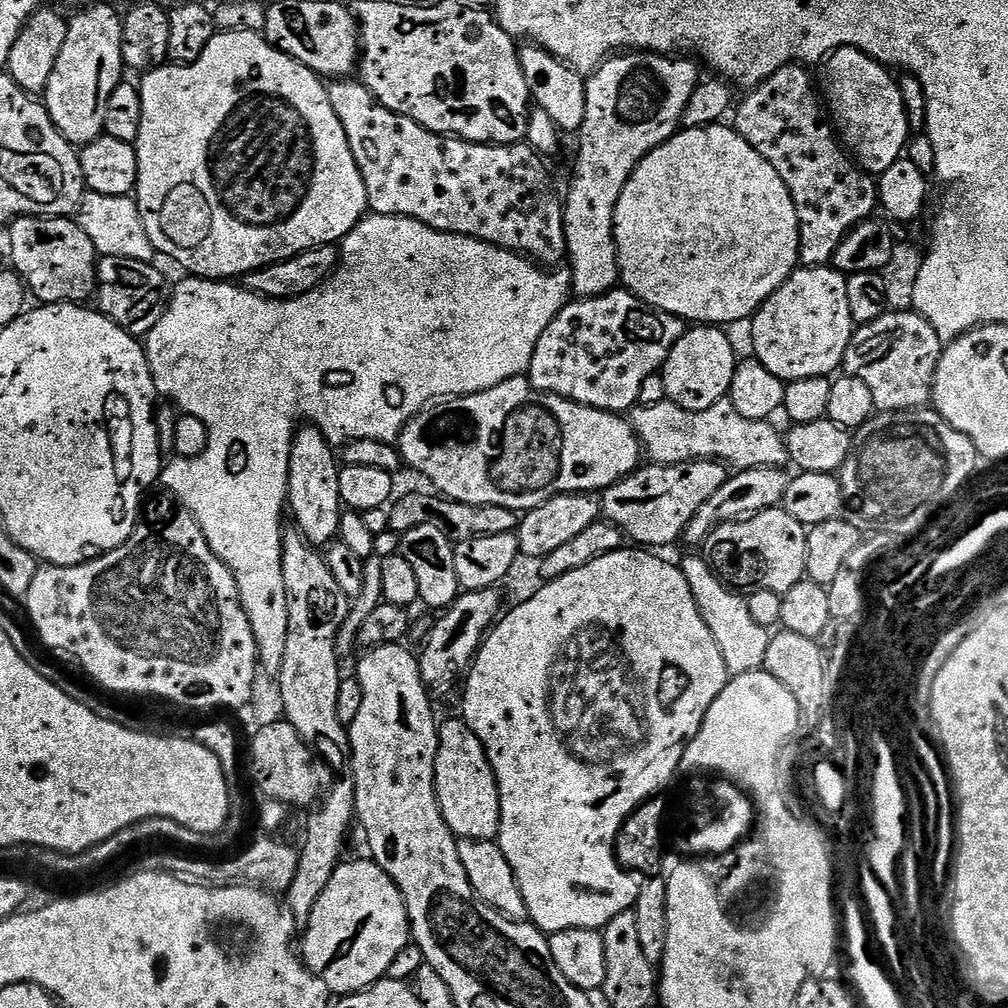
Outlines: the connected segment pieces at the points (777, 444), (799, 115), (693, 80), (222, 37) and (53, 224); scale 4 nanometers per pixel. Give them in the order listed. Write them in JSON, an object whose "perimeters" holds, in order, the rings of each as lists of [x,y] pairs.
{"perimeters":[[[[728,396],[704,411],[682,410],[666,398],[652,406],[638,406],[631,411],[630,416],[630,423],[641,447],[653,463],[683,464],[690,460],[715,459],[739,471],[754,468],[785,469],[791,463],[783,433],[779,433],[771,421],[743,418],[734,409],[732,399]]],[[[799,63],[788,64],[757,88],[751,89],[745,95],[748,97],[741,102],[740,109],[739,104],[735,109],[734,127],[741,138],[750,142],[750,146],[754,146],[754,150],[758,150],[758,154],[762,154],[762,158],[778,170],[782,182],[786,182],[800,223],[800,264],[805,268],[818,268],[831,261],[848,232],[869,219],[875,213],[872,211],[877,211],[878,184],[842,147],[833,125],[826,119],[813,73],[811,76],[808,72],[811,71]]],[[[639,50],[629,51],[627,54],[613,54],[591,73],[586,80],[586,122],[580,127],[578,139],[580,139],[580,149],[576,152],[576,173],[572,176],[572,185],[568,188],[568,200],[563,201],[564,205],[564,229],[566,230],[566,246],[568,254],[567,263],[570,265],[572,273],[571,295],[576,298],[585,300],[593,300],[596,296],[605,296],[608,292],[613,291],[617,287],[620,280],[620,263],[618,262],[618,254],[616,253],[616,227],[614,226],[614,210],[618,206],[618,198],[622,194],[622,190],[626,186],[626,182],[631,178],[634,169],[643,162],[644,157],[648,153],[653,152],[660,144],[665,144],[671,136],[676,135],[681,127],[681,120],[687,103],[694,94],[696,85],[701,83],[700,76],[701,65],[692,58],[677,58],[672,54],[661,54],[658,52],[641,52]]],[[[217,31],[201,56],[192,64],[168,62],[145,71],[142,77],[144,81],[138,84],[142,98],[142,126],[135,143],[138,182],[134,199],[142,214],[146,234],[150,234],[150,242],[154,242],[157,253],[181,264],[188,271],[185,273],[201,280],[228,282],[233,278],[243,278],[259,268],[294,258],[299,252],[310,250],[317,244],[343,241],[369,211],[366,182],[358,170],[358,162],[354,162],[346,130],[342,130],[342,122],[338,122],[338,114],[334,114],[334,106],[330,106],[325,81],[305,64],[299,64],[293,56],[279,52],[261,33]]],[[[21,216],[10,225],[12,232],[12,260],[29,293],[37,296],[40,304],[78,304],[88,302],[96,295],[97,254],[94,242],[85,238],[84,231],[72,218],[45,218],[42,216]]]]}

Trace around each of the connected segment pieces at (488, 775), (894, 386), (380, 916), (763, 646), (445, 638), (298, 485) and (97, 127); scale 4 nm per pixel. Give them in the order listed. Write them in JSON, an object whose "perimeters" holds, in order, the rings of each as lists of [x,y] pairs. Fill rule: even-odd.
{"perimeters":[[[[460,718],[443,721],[439,729],[436,797],[446,826],[461,840],[496,840],[500,835],[500,791],[482,742]]],[[[889,310],[874,322],[859,325],[850,338],[850,346],[846,346],[843,371],[847,375],[862,378],[862,382],[866,382],[870,394],[874,394],[876,412],[880,414],[919,410],[925,407],[932,398],[932,383],[938,370],[942,341],[938,338],[934,326],[930,326],[930,322],[926,322],[926,318],[922,318],[919,312],[907,311]]],[[[371,858],[352,860],[349,864],[348,861],[341,862],[338,865],[326,890],[322,890],[318,902],[314,902],[314,910],[308,915],[306,927],[304,952],[302,948],[304,967],[320,977],[329,993],[340,998],[354,992],[363,992],[385,979],[390,970],[390,962],[394,962],[396,955],[410,942],[406,902],[390,874],[386,874],[386,870],[382,870],[382,866],[378,866]]],[[[688,556],[684,564],[682,563],[682,571],[706,626],[710,626],[710,634],[714,634],[714,642],[718,642],[718,650],[722,650],[722,658],[729,673],[735,677],[763,669],[770,632],[754,622],[747,599],[729,588],[712,571],[711,563],[707,559],[699,560],[696,556]]],[[[496,588],[461,591],[454,603],[435,617],[432,629],[423,641],[424,649],[418,652],[422,682],[433,701],[446,699],[456,687],[457,691],[465,683],[472,664],[476,661],[476,655],[480,652],[484,637],[501,615],[502,607],[500,608],[498,593]]],[[[300,426],[292,439],[290,450],[290,466],[288,467],[287,507],[290,516],[296,519],[295,527],[313,546],[328,546],[337,539],[340,531],[340,491],[338,478],[341,465],[334,453],[333,445],[314,426]],[[337,460],[337,464],[336,464]]],[[[100,2],[93,3],[91,8],[86,8],[75,13],[76,17],[71,17],[68,33],[66,34],[66,42],[62,42],[62,54],[58,54],[58,62],[54,62],[54,74],[50,74],[50,82],[46,86],[46,90],[42,93],[42,103],[45,108],[48,109],[50,118],[54,122],[56,129],[62,133],[63,136],[70,141],[73,146],[83,146],[94,142],[99,136],[105,135],[104,123],[106,122],[106,102],[110,102],[110,94],[114,94],[114,90],[122,83],[122,77],[120,76],[126,72],[125,62],[123,58],[123,52],[120,47],[123,44],[123,23],[122,16],[119,12],[116,13],[114,9],[108,4],[100,4]]]]}

